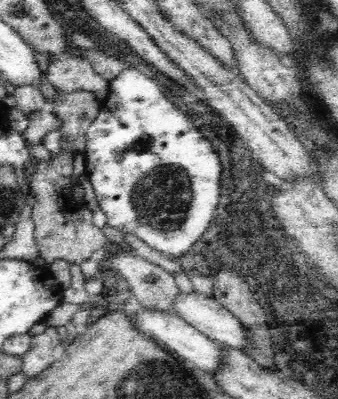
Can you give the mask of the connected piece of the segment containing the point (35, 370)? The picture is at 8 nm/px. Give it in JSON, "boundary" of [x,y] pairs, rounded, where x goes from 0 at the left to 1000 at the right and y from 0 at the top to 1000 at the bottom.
{"boundary":[[[142,820],[112,837],[95,842],[92,872],[77,892],[65,895],[65,942],[80,957],[107,952],[118,937],[136,932],[175,895],[175,870],[180,862],[169,822]]]}

